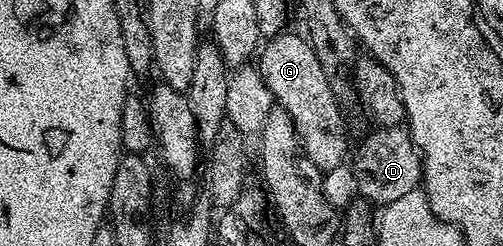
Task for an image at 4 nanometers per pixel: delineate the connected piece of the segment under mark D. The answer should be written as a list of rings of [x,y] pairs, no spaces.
[[[395,125],[391,128],[380,127],[375,131],[377,132],[360,146],[355,160],[353,156],[353,167],[359,196],[368,203],[383,208],[402,195],[418,191],[423,179],[423,159],[418,149],[415,149],[406,127]]]

